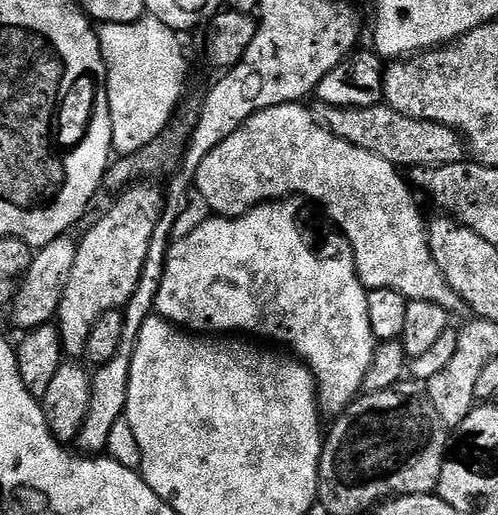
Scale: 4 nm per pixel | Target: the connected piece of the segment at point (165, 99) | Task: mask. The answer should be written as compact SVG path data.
M148 16L131 24L100 23L96 32L108 70L113 149L118 155L134 154L151 144L151 140L158 138L169 127L175 111L182 105L187 62L178 40L180 37L162 21Z

